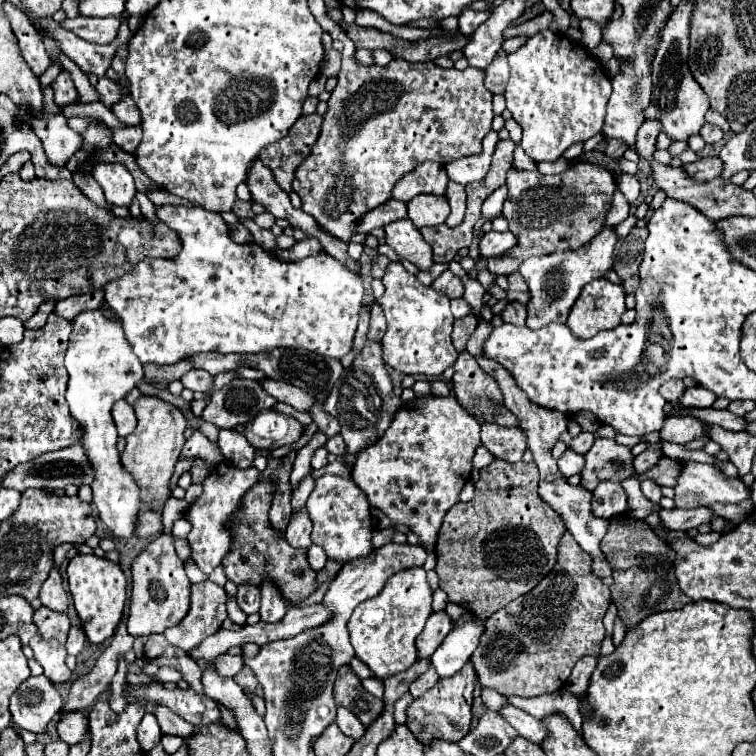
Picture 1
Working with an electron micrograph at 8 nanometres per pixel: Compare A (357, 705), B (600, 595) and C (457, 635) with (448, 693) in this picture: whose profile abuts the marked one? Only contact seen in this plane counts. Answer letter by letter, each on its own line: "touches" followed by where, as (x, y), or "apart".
A: apart
B: touches (473, 668)
C: touches (454, 673)

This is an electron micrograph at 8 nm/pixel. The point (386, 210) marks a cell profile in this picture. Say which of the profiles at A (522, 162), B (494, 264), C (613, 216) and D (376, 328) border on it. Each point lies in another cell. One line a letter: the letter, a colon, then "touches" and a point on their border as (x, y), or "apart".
A: apart
B: apart
C: apart
D: apart

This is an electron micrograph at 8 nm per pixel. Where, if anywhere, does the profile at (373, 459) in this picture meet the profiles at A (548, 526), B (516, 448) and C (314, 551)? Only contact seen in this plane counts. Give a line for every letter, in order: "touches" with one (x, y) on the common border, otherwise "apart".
A: touches (440, 524)
B: touches (479, 434)
C: apart

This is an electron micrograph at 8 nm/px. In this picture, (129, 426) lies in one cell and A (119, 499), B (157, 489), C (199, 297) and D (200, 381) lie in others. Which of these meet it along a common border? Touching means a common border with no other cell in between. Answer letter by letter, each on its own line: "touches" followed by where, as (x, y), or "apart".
A: touches (113, 418)
B: touches (136, 421)
C: apart
D: apart

